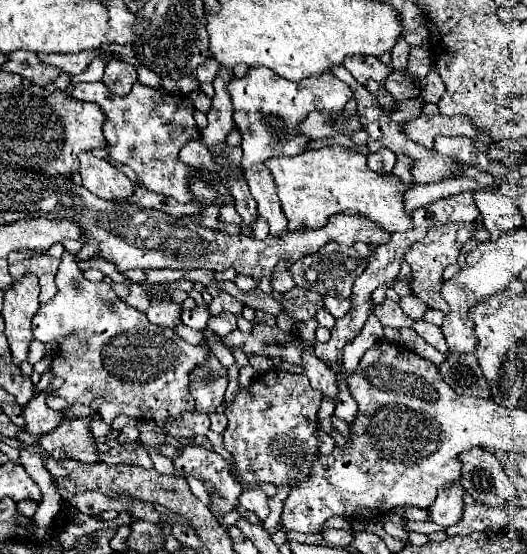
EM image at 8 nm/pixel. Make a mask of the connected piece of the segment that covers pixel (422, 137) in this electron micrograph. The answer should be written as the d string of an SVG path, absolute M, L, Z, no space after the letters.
M420 115L414 121L402 123L402 131L416 143L424 145L426 149L434 147L434 139L438 135L444 137L456 137L456 135L466 135L466 137L476 137L478 141L492 143L492 139L484 133L478 133L476 127L472 125L470 117L446 117L446 115Z

